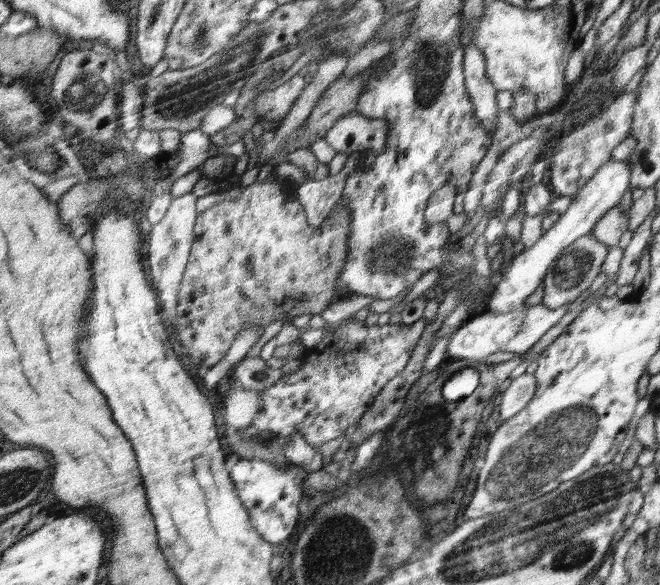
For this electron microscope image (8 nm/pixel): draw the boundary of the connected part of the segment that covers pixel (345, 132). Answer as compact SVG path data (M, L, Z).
M356 110L346 113L323 139L338 152L350 155L356 150L372 150L376 156L385 149L390 123L386 119L368 119Z

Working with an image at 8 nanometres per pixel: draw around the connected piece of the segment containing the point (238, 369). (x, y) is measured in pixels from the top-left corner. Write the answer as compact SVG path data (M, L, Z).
M260 355L244 357L232 369L231 375L241 382L246 390L262 391L276 384L285 373L282 369L273 369Z

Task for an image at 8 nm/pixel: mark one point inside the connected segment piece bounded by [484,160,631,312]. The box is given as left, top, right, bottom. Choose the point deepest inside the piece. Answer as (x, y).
(524, 273)

